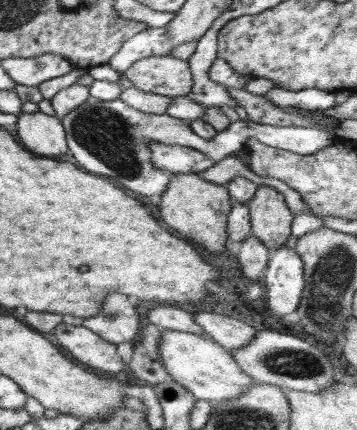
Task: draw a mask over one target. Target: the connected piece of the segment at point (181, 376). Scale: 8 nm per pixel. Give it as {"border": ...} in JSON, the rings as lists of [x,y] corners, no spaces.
{"border":[[[164,330],[161,335],[159,352],[164,368],[172,380],[191,391],[197,400],[214,402],[231,400],[243,394],[250,386],[257,384],[240,370],[230,350],[204,335]]]}

